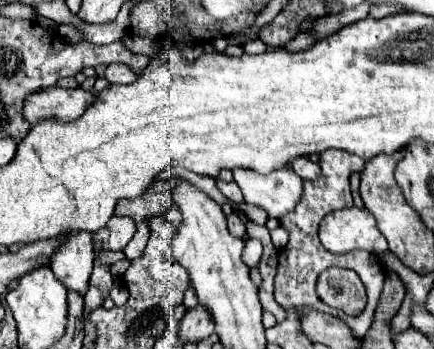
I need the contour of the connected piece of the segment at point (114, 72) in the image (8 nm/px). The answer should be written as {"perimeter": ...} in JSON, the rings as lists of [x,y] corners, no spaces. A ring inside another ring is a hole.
{"perimeter":[[[110,64],[106,68],[106,80],[110,84],[132,84],[136,82],[136,72],[126,64]]]}

